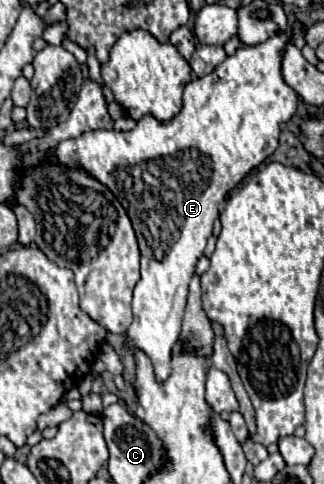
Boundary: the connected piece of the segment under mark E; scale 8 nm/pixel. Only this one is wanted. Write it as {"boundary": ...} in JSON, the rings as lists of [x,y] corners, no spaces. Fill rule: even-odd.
{"boundary":[[[299,20],[257,46],[237,48],[237,52],[227,56],[213,72],[209,72],[209,76],[189,82],[183,94],[183,110],[167,122],[159,122],[155,116],[147,114],[133,130],[89,130],[79,138],[63,140],[45,152],[49,162],[83,170],[105,184],[131,216],[141,250],[141,280],[133,292],[133,324],[129,326],[127,336],[131,350],[143,350],[153,360],[155,376],[161,382],[171,374],[169,358],[181,334],[189,280],[195,272],[199,256],[205,250],[207,238],[213,234],[213,222],[219,216],[219,204],[255,166],[275,152],[281,124],[291,120],[297,110],[299,96],[293,92],[293,88],[289,88],[289,84],[285,84],[281,76],[281,52],[285,52],[285,44],[289,44],[295,30],[303,30]]]}

